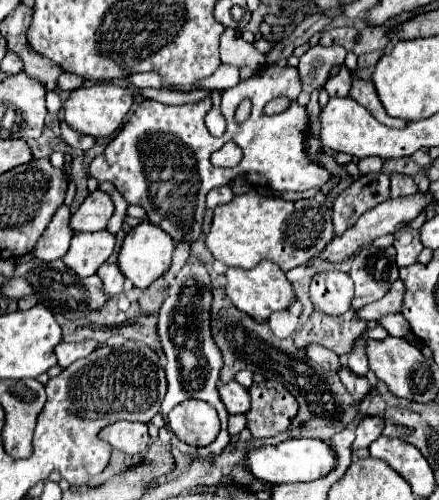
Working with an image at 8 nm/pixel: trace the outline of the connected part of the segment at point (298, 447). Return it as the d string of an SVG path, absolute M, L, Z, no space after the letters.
M289 439L279 445L251 447L247 451L247 471L263 483L297 483L297 481L315 481L325 477L335 467L335 453L331 445L319 439Z

